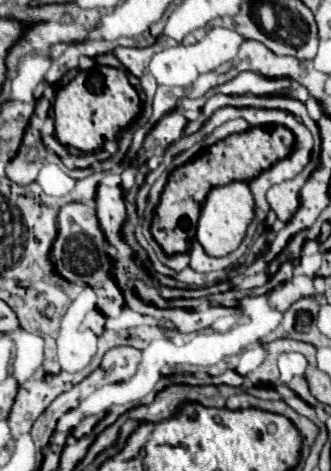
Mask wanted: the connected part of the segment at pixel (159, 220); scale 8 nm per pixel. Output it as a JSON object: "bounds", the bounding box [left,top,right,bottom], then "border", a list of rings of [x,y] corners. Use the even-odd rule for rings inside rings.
{"bounds":[151,126,295,256],"border":[[[257,126],[215,142],[203,154],[175,168],[163,188],[159,206],[155,208],[155,214],[151,220],[151,234],[155,242],[169,256],[179,252],[189,252],[189,244],[195,238],[199,212],[209,190],[235,180],[241,180],[241,182],[253,180],[263,170],[271,168],[277,160],[285,158],[293,150],[293,146],[295,146],[295,136],[285,126]]]}

